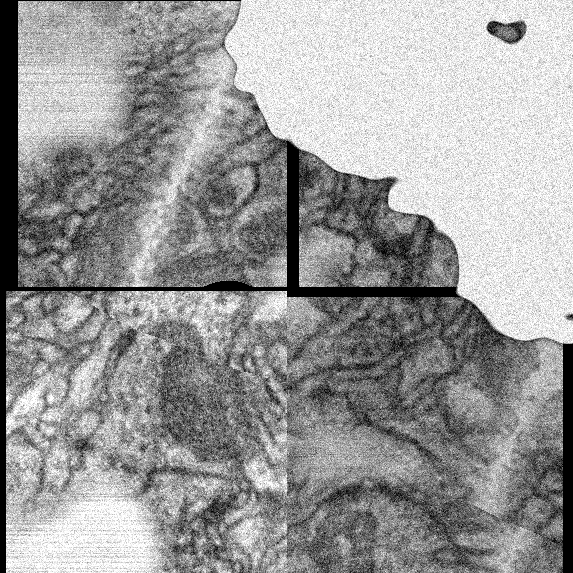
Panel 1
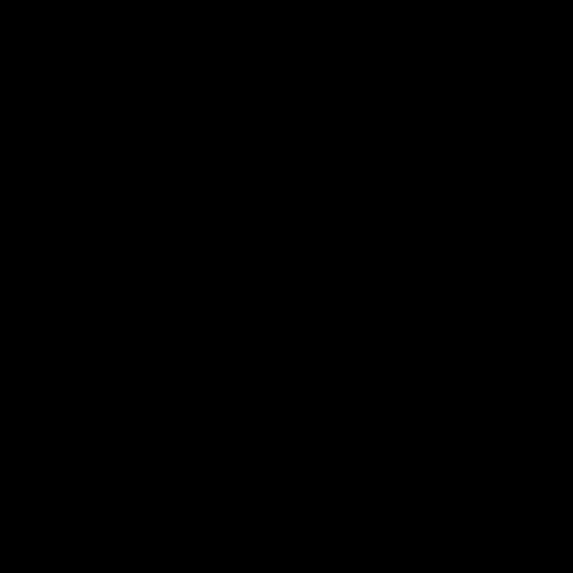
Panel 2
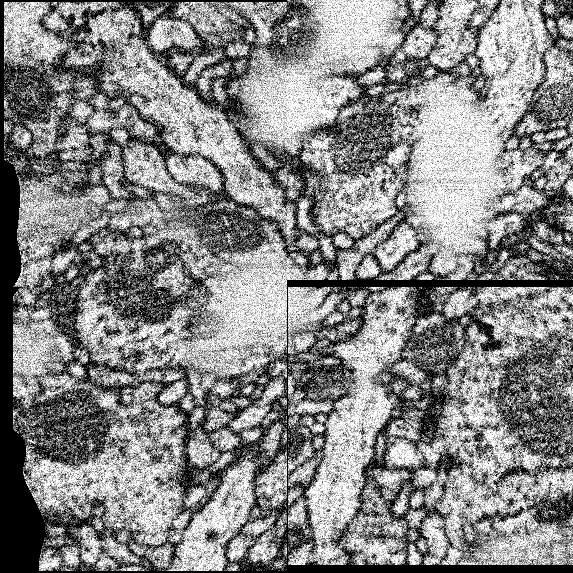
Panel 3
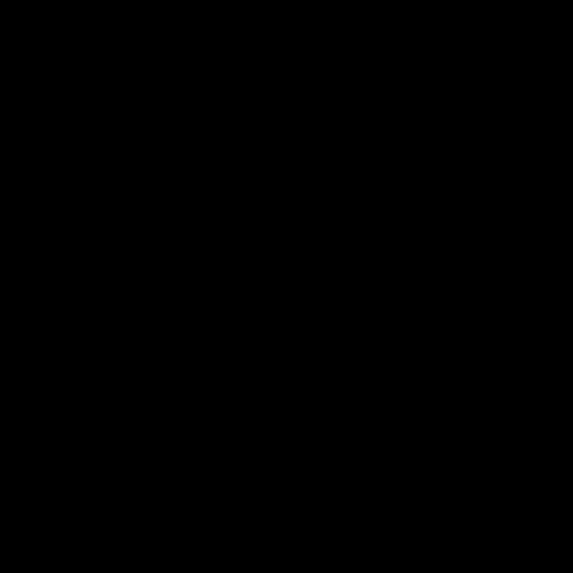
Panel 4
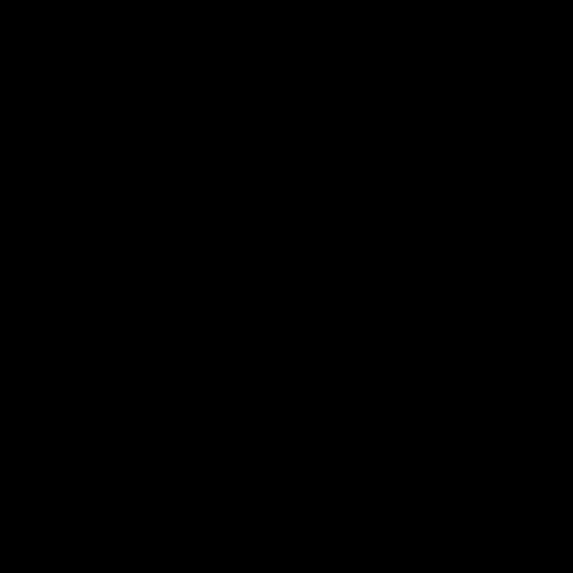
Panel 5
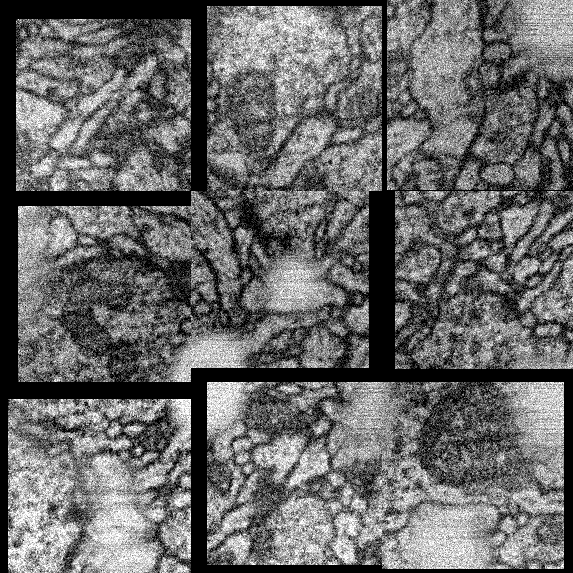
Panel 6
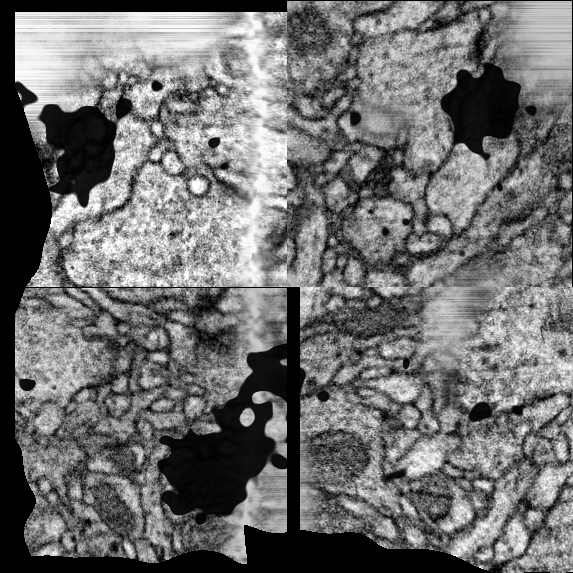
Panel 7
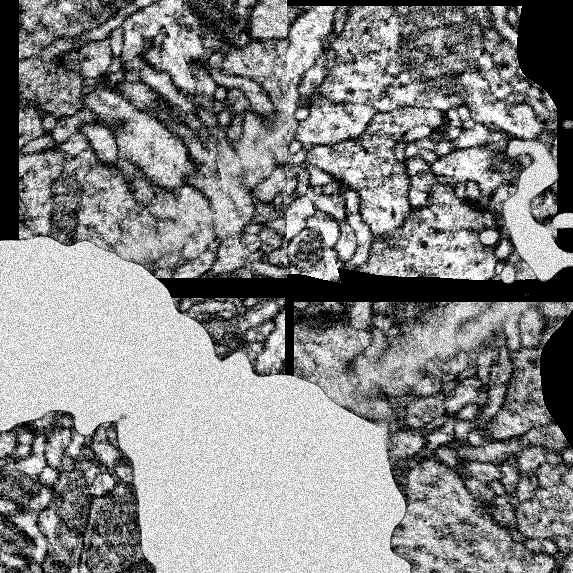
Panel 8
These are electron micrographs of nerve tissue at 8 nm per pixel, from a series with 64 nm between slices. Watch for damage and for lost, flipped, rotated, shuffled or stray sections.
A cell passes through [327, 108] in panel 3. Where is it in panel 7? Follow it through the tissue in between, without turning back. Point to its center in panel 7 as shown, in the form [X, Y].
[414, 6]

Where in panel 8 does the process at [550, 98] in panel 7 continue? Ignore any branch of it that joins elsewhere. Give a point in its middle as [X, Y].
[468, 393]

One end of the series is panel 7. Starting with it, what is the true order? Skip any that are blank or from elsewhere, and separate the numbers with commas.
7, 8, 1, 6, 3

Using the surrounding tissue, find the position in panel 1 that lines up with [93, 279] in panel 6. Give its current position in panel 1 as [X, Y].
[341, 509]

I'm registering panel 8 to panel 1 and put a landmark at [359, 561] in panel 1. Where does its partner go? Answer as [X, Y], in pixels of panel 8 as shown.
[62, 221]

